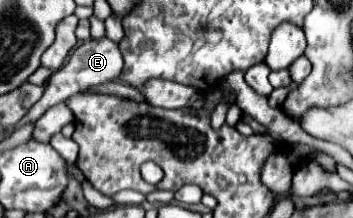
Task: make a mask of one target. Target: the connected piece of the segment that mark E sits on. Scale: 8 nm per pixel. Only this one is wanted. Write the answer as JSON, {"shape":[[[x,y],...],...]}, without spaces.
{"shape":[[[107,37],[99,39],[99,41],[85,41],[81,47],[77,47],[69,61],[59,69],[55,71],[49,81],[47,81],[47,87],[45,87],[45,95],[31,107],[31,111],[17,123],[17,129],[23,127],[25,123],[33,123],[37,121],[49,107],[57,105],[57,103],[63,103],[65,99],[69,99],[71,95],[79,93],[79,91],[85,91],[85,89],[91,89],[91,87],[97,87],[97,85],[105,85],[105,83],[121,83],[119,79],[119,71],[123,69],[123,57],[121,57],[121,51],[117,47],[117,43],[109,41]]]}

